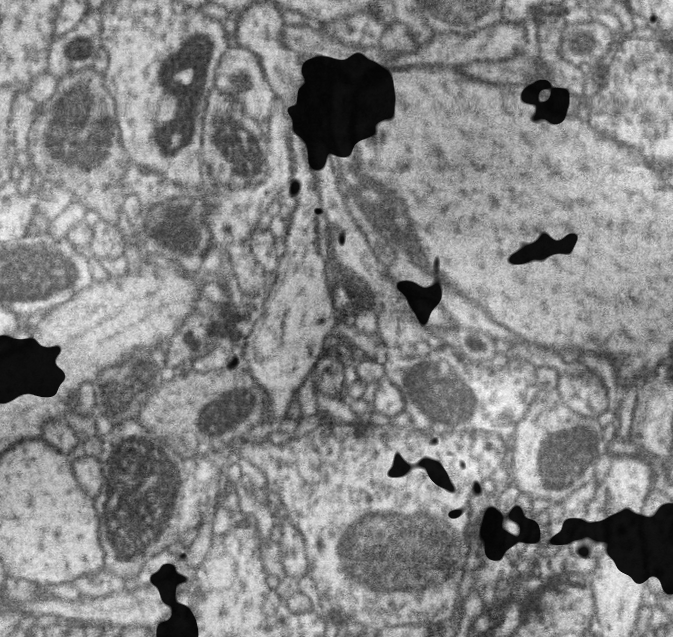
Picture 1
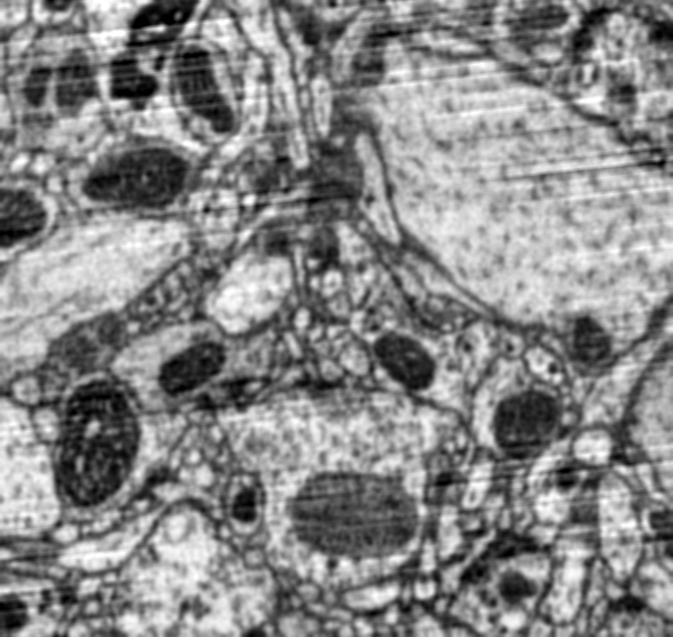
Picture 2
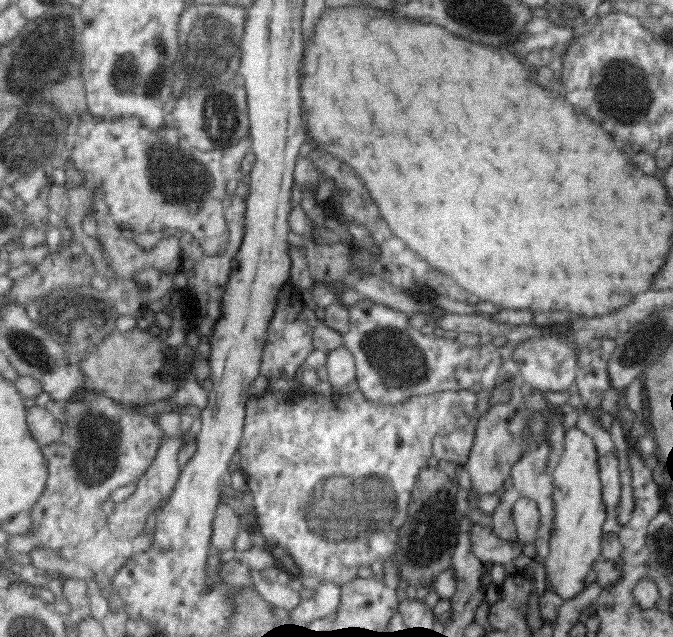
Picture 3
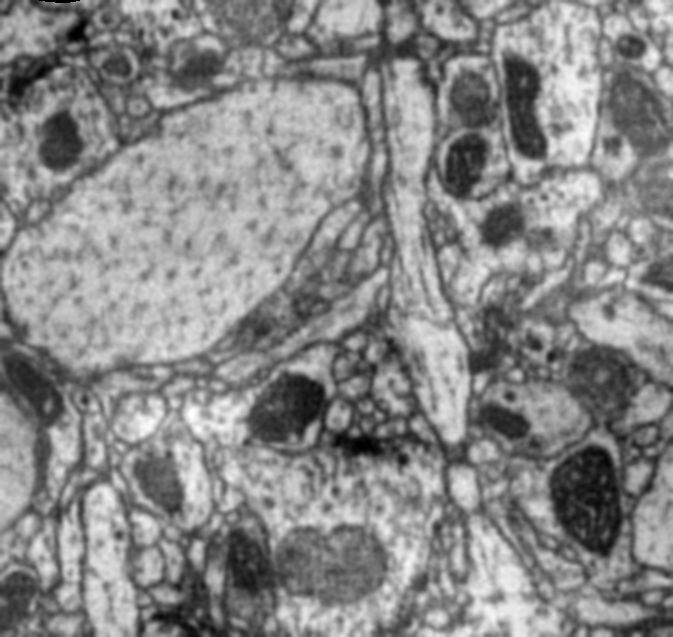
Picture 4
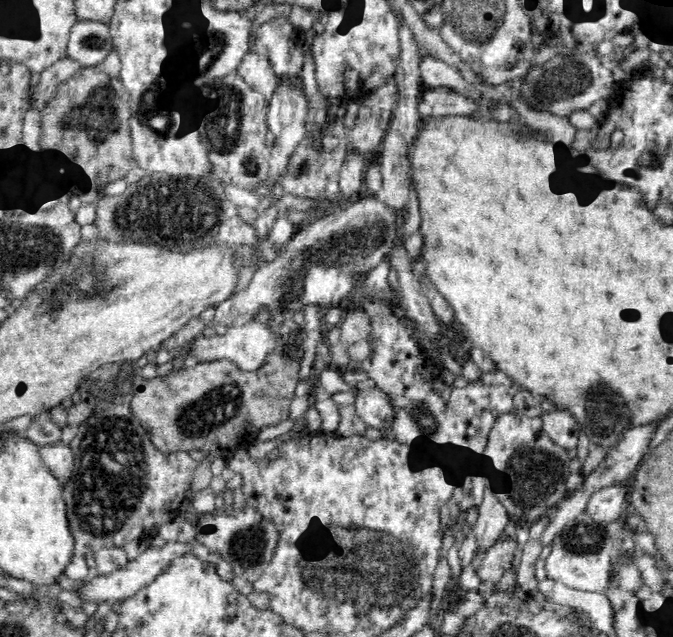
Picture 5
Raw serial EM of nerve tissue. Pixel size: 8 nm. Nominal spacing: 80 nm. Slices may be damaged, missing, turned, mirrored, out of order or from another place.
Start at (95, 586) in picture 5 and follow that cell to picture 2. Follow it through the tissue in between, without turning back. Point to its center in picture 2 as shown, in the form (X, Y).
(91, 555)

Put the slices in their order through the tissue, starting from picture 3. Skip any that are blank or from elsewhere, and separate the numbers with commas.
3, 4, 1, 2, 5

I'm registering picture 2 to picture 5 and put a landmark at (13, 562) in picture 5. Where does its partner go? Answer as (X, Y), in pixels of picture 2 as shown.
(9, 529)

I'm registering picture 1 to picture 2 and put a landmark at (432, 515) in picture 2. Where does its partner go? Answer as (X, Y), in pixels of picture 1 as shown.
(478, 548)

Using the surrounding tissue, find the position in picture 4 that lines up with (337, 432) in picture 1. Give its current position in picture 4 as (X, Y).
(385, 444)

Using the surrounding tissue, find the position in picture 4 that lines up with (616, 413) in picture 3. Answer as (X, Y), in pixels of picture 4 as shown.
(66, 465)

